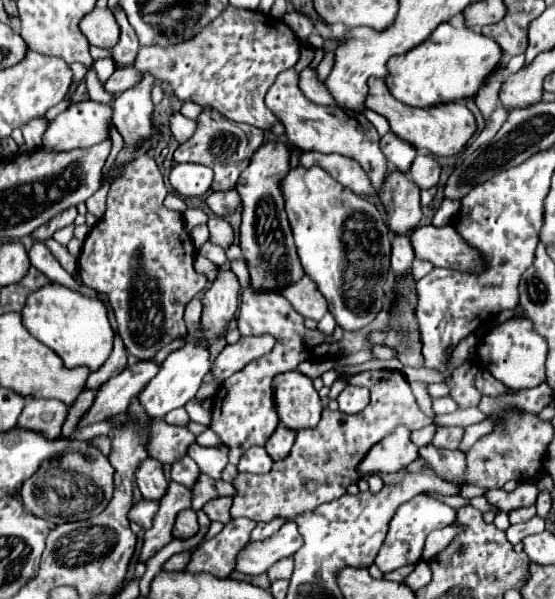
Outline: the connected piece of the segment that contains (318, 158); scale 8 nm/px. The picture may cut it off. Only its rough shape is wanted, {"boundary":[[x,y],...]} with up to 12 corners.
{"boundary":[[301,151],[299,165],[323,167],[357,195],[375,195],[361,165],[343,155]]}

